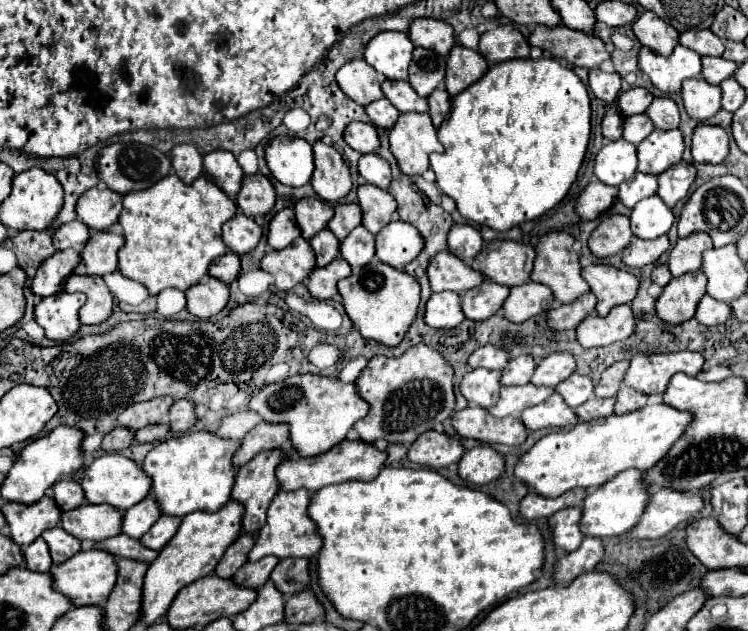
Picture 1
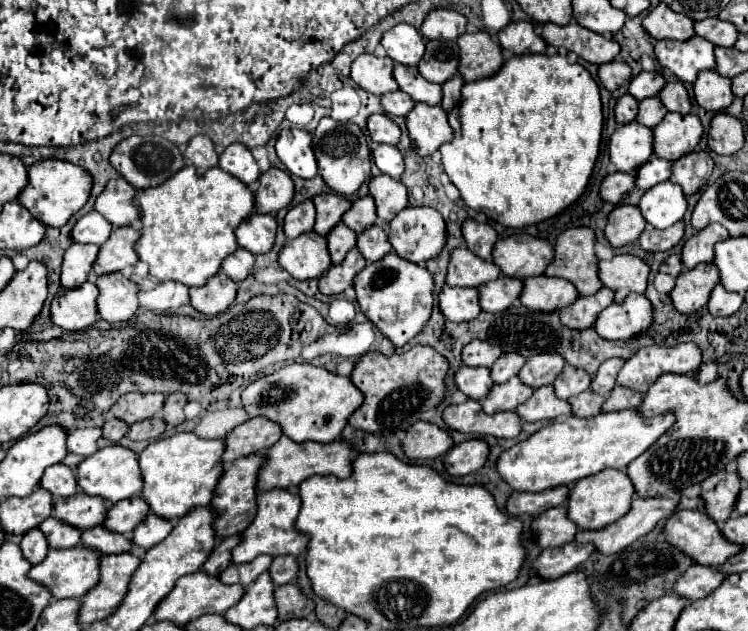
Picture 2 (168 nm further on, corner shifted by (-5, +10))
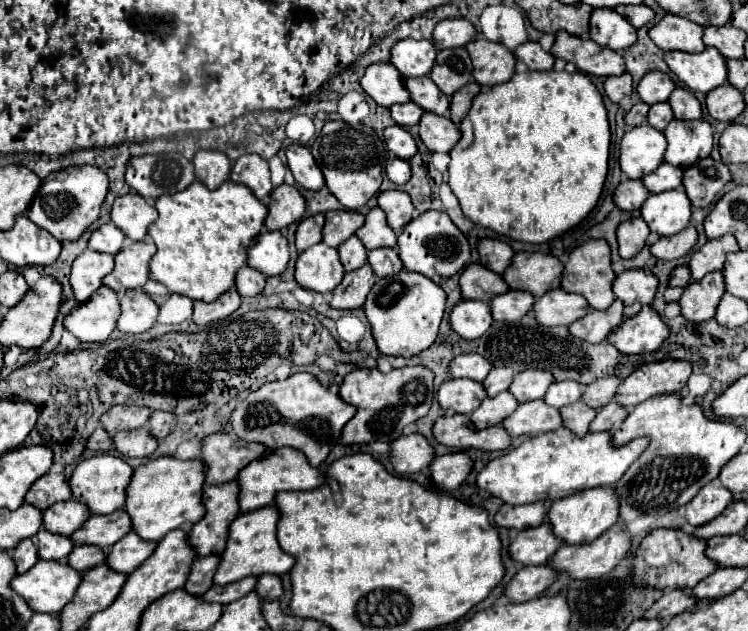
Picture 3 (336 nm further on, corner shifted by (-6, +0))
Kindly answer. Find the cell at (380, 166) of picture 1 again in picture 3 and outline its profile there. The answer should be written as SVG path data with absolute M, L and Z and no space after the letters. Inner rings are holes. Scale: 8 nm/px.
M390 158L386 162L386 174L394 184L406 184L412 176L410 164L406 160L400 160L400 158Z

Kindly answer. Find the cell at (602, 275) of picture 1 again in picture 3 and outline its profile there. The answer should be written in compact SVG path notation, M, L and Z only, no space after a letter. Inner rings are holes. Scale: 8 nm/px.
M624 270L614 280L614 294L624 302L624 318L632 318L642 306L652 304L658 290L658 278L644 270Z

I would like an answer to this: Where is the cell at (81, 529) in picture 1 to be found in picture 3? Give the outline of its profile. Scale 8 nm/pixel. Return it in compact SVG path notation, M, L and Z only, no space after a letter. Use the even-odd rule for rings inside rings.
M68 500L68 502L56 502L48 510L44 510L42 522L44 528L50 530L52 534L70 536L74 530L78 530L84 524L88 516L90 512L86 506L82 506L76 500Z

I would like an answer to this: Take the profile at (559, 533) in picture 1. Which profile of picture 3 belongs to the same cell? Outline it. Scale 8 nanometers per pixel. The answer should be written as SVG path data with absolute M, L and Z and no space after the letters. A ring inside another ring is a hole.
M544 522L538 528L522 530L512 542L510 542L510 554L512 560L518 564L546 564L548 558L558 550L562 542L552 536L552 528L548 522Z

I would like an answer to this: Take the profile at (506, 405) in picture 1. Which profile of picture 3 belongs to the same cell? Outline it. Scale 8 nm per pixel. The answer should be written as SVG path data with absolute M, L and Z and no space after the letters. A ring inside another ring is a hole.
M500 392L494 398L486 398L478 410L472 412L470 420L472 424L482 430L482 428L490 428L500 424L506 416L510 416L514 410L518 408L518 402L514 400L514 396L510 392Z

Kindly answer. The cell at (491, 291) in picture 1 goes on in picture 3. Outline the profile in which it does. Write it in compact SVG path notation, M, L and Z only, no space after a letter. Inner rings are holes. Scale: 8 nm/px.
M508 290L506 294L494 296L492 302L492 316L498 322L518 322L522 316L526 316L534 306L534 296L530 292L518 292Z

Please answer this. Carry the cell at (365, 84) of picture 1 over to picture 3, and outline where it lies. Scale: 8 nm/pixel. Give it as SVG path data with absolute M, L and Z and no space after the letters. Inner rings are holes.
M378 62L366 68L360 80L364 92L380 106L390 108L396 102L408 102L410 94L406 90L402 74L388 62Z

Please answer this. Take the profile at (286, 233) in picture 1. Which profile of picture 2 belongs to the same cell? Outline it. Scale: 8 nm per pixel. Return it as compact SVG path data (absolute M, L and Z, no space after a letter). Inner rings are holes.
M305 200L289 208L285 222L283 222L283 232L287 238L297 238L305 232L311 232L313 224L315 224L315 206L311 200Z

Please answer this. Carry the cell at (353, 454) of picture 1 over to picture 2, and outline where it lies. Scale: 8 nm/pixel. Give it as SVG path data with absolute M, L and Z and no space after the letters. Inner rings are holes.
M281 438L275 446L267 450L267 464L261 468L257 490L271 490L271 488L295 488L305 478L321 474L321 476L337 476L337 478L349 478L353 470L353 444L351 442L331 442L331 444L319 444L319 442L293 442L291 438Z

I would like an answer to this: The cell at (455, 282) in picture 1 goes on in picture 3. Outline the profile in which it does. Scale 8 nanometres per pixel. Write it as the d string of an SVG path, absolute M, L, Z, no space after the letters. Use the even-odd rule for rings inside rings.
M470 264L460 274L460 288L466 300L482 300L482 302L490 302L494 296L510 290L500 274L490 272L480 264Z

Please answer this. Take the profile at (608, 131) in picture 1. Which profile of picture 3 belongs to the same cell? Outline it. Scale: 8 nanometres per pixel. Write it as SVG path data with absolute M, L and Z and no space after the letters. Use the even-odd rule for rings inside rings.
M638 102L638 104L634 104L632 108L630 108L630 112L626 114L626 124L628 126L640 126L640 124L644 124L646 122L646 116L648 116L648 104L646 102Z

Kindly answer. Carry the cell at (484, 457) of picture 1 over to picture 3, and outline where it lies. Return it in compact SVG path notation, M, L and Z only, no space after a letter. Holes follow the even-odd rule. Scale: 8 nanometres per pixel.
M466 452L436 456L430 464L430 478L440 490L456 490L472 470L472 458Z

